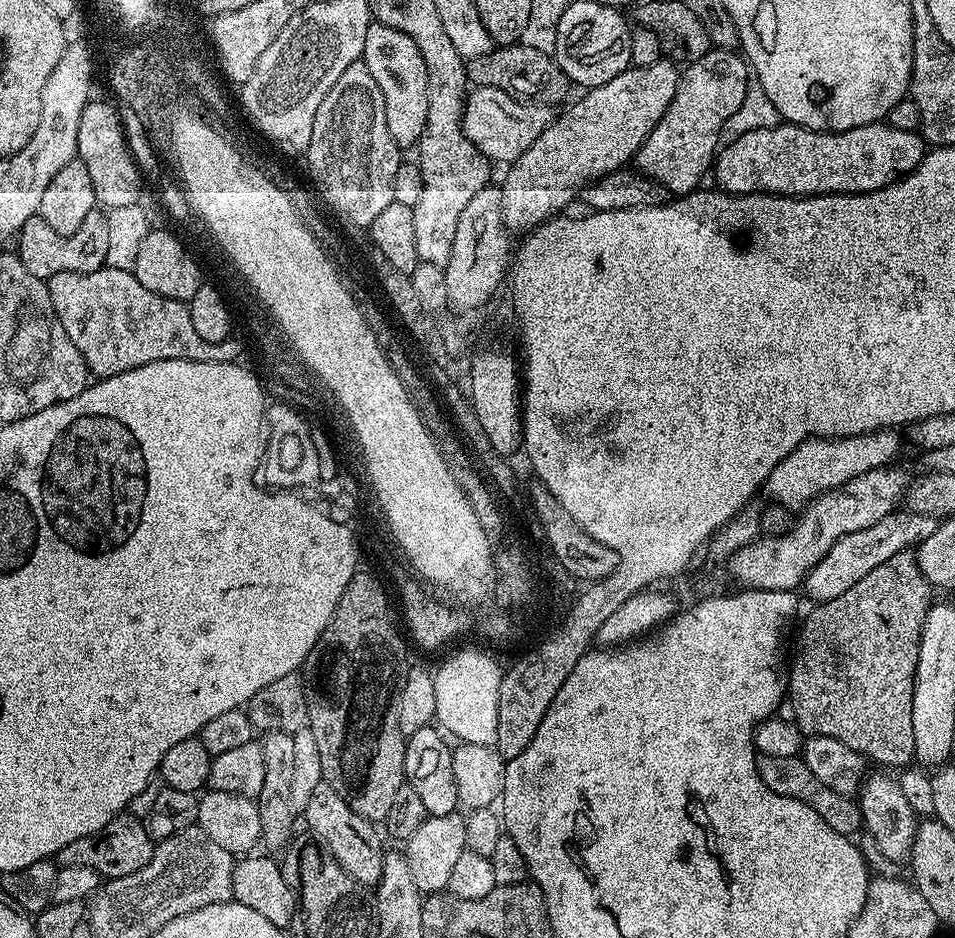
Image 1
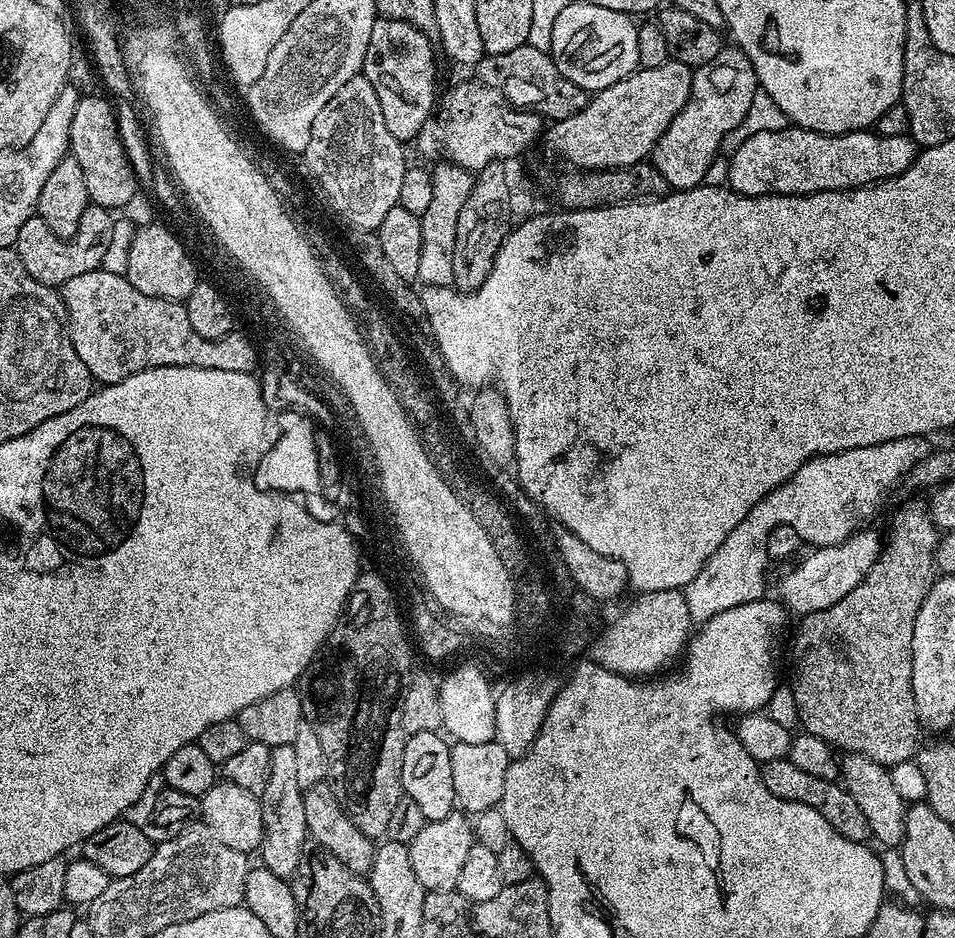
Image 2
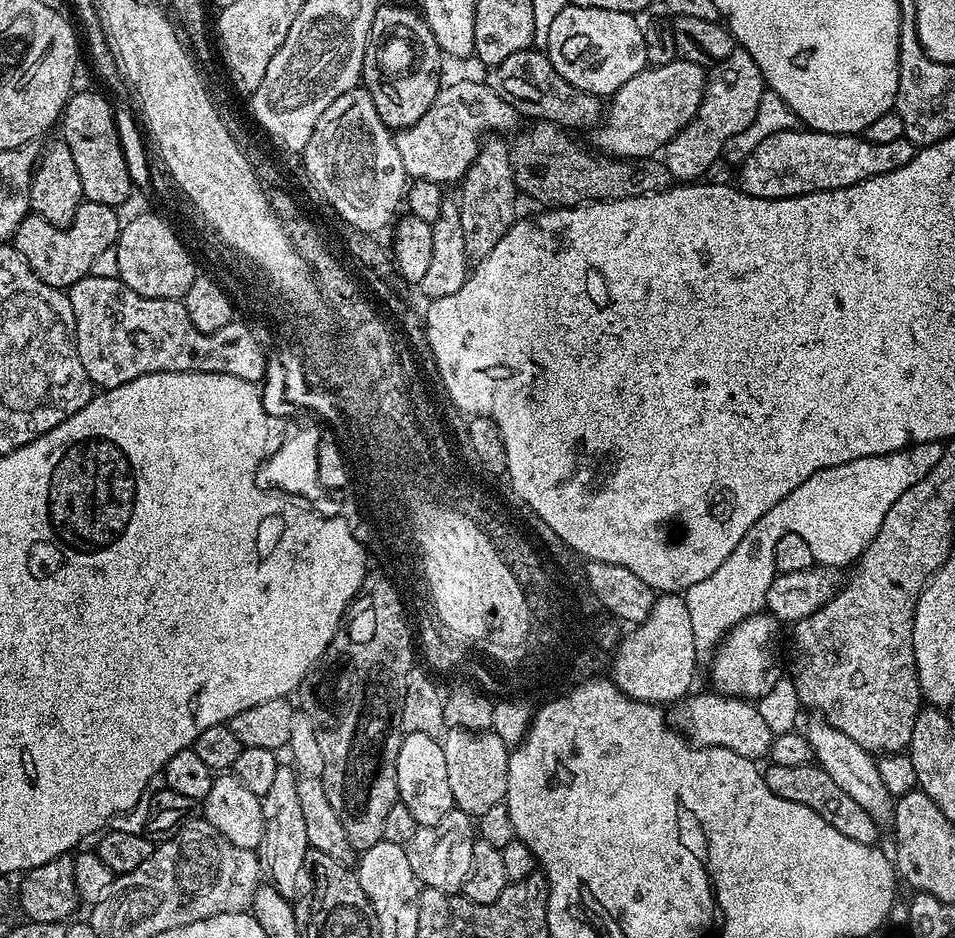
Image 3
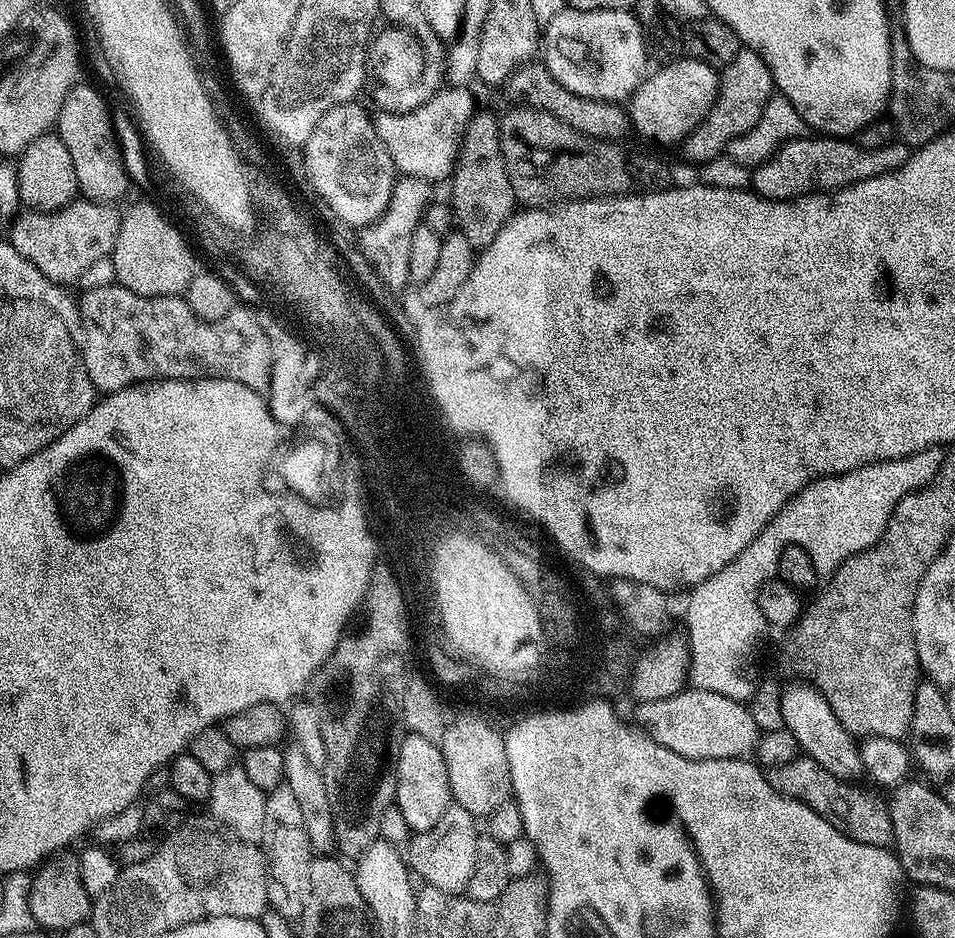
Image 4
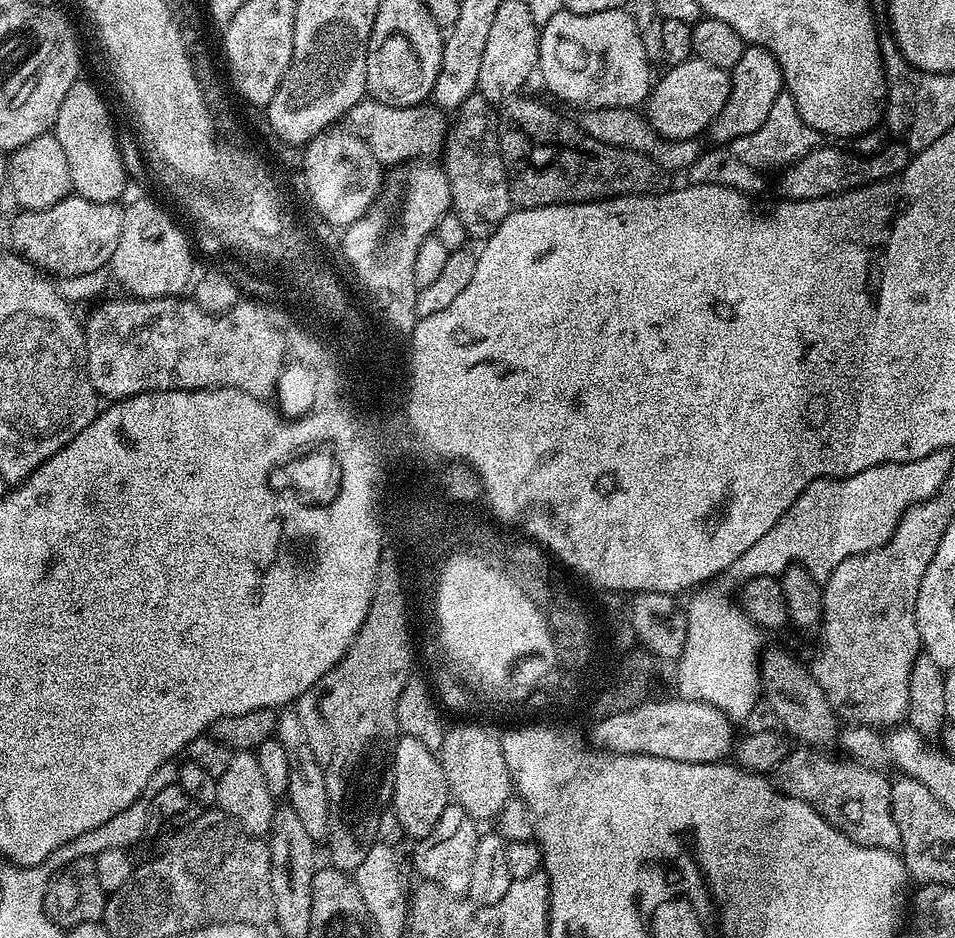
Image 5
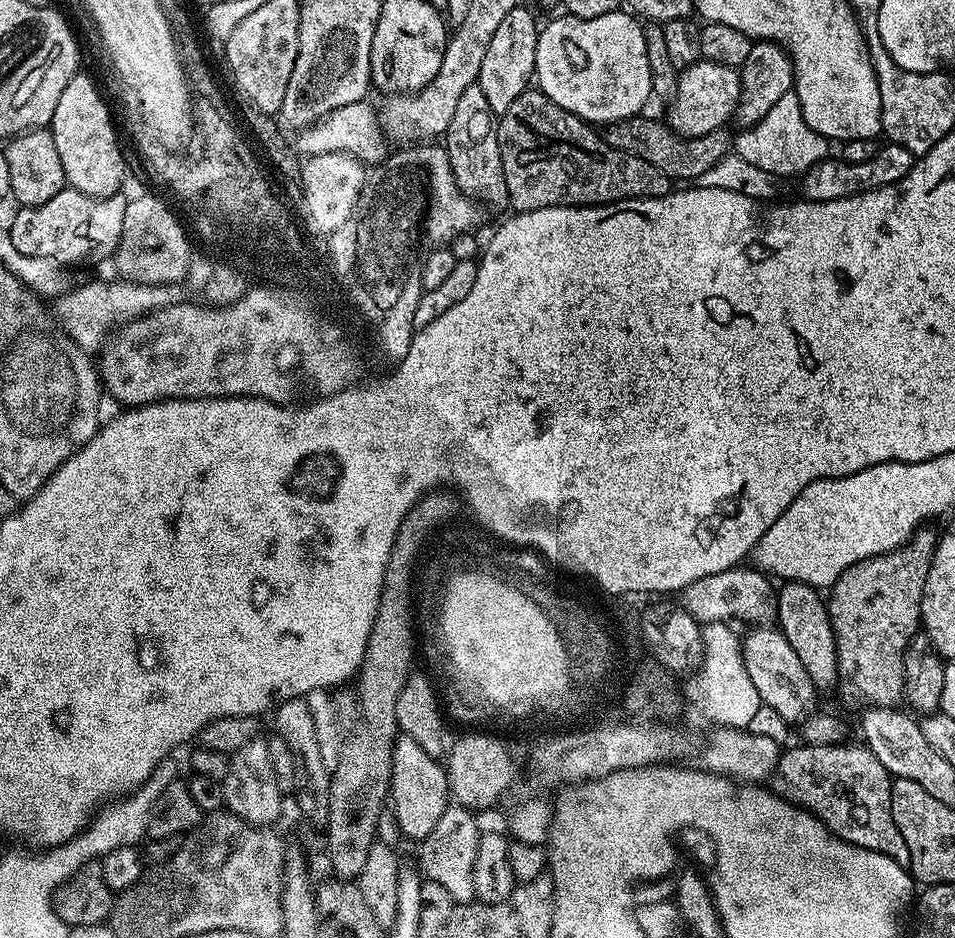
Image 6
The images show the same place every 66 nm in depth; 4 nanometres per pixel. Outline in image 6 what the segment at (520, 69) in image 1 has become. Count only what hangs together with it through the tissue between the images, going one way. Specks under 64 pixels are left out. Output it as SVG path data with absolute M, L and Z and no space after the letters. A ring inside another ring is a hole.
M641 114L632 116L629 120L619 120L617 124L607 125L602 135L610 146L658 166L673 182L693 182L730 152L733 137L727 136L726 133L724 128L719 128L701 136L680 136L673 132L663 119L651 120L648 114Z

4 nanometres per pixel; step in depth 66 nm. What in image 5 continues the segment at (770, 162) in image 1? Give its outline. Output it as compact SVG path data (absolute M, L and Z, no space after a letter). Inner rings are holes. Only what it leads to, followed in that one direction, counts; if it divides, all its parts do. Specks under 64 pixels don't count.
M890 142L881 152L867 158L848 150L843 152L840 148L819 146L783 169L779 195L785 200L817 200L823 196L834 196L869 181L888 180L906 170L909 159L909 149L899 142Z

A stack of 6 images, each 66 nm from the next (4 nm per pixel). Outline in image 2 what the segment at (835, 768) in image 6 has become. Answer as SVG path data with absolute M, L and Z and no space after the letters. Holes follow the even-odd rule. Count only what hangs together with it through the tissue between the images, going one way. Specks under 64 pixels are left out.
M787 758L766 762L762 765L760 773L762 782L766 782L766 790L770 790L770 794L790 802L802 802L802 806L814 806L814 810L818 810L818 814L822 814L822 818L826 818L826 822L830 822L830 826L834 826L834 830L838 830L842 838L850 838L863 844L871 837L872 831L866 822L866 814L862 814L858 802L850 798L843 783L814 778L814 774L806 774L806 770L794 766L794 762L790 762Z

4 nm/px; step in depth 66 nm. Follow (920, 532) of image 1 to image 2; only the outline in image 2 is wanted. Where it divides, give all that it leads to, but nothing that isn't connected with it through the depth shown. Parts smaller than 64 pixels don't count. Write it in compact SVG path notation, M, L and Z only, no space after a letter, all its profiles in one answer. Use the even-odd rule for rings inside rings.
M867 528L853 532L850 538L840 544L809 551L812 553L797 568L790 569L781 578L778 596L789 613L796 615L797 612L797 617L803 618L818 610L826 610L834 606L834 602L846 598L846 594L850 594L850 590L854 590L854 586L858 586L858 582L870 574L880 559L882 536L880 540L874 529Z

